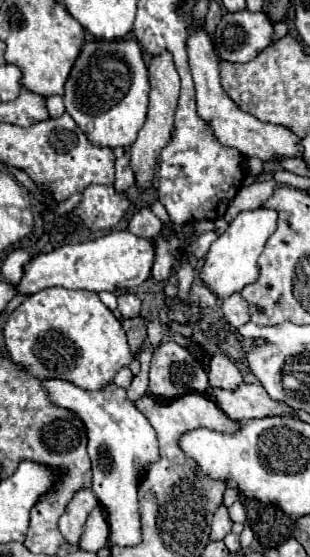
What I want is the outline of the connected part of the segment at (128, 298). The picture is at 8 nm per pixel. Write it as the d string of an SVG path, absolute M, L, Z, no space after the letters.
M122 293L118 297L118 311L124 315L124 319L132 319L132 317L138 317L140 315L140 299L132 293Z

